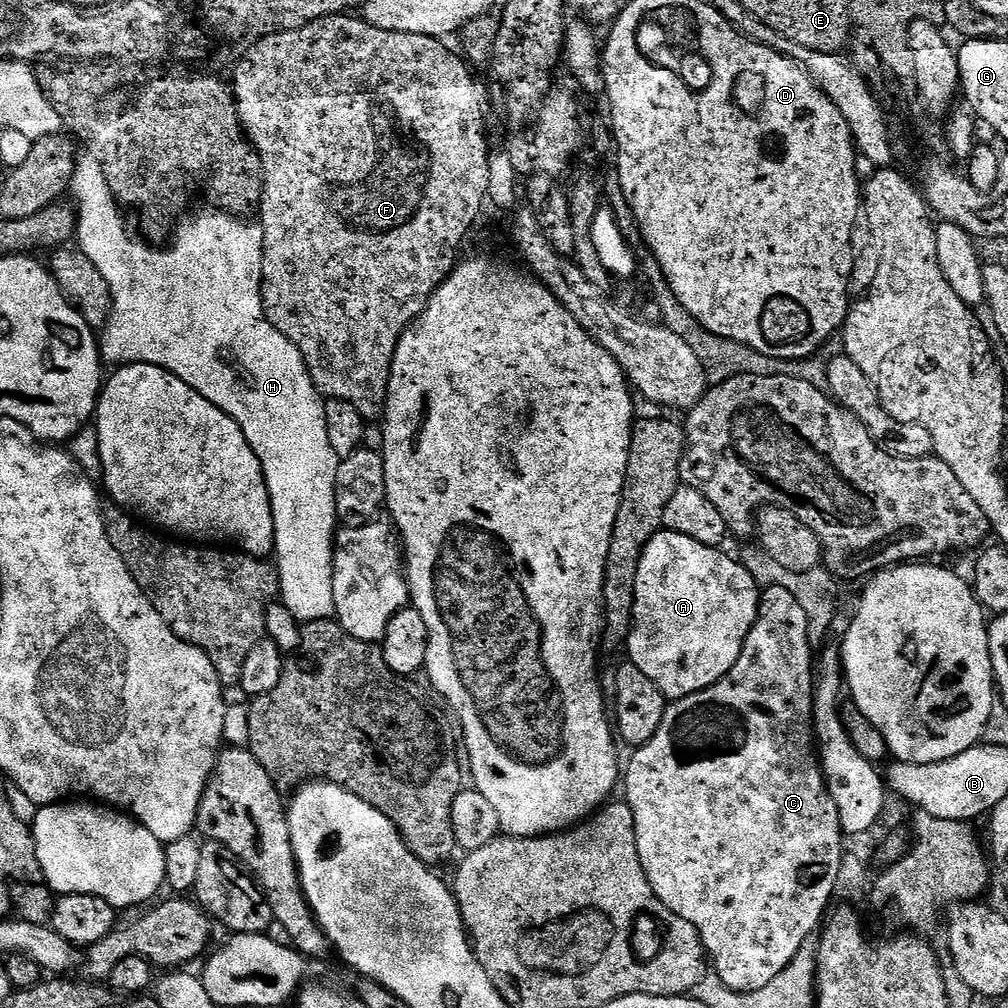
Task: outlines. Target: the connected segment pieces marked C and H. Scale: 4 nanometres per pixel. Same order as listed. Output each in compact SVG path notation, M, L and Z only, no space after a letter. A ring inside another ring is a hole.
M770 586L770 587L769 587L769 588L765 588L765 589L763 589L763 591L761 591L761 593L760 593L760 612L759 612L759 614L758 614L758 615L757 615L757 616L756 616L756 625L755 625L755 626L754 626L754 627L753 627L753 628L752 628L752 629L751 629L751 630L750 630L750 634L749 634L749 635L748 635L748 637L747 637L747 638L746 638L746 642L745 642L745 643L744 643L744 645L743 645L743 646L742 646L742 654L741 654L741 655L740 655L740 657L739 657L739 658L738 658L738 662L734 662L734 666L733 666L733 667L732 667L732 668L731 668L731 669L730 669L730 671L729 671L729 672L727 672L727 674L726 674L726 675L724 675L724 677L723 677L723 678L721 678L721 680L720 680L720 681L718 681L718 682L717 682L717 683L716 683L716 684L715 684L715 685L714 685L714 686L710 686L710 687L709 687L709 688L707 688L707 689L706 689L706 690L702 690L702 691L701 691L701 692L699 692L699 693L698 693L698 694L690 694L690 695L689 695L689 696L687 696L687 697L686 697L686 698L682 698L682 699L681 699L681 700L673 700L673 701L671 701L671 703L669 703L669 704L668 704L668 705L667 705L667 707L665 707L665 710L664 710L664 717L663 717L663 718L662 718L662 726L658 726L658 730L657 730L657 731L656 731L656 733L655 733L655 734L654 734L654 738L650 738L650 742L646 742L646 743L645 743L645 744L644 744L644 745L642 745L642 747L640 747L640 748L638 748L638 749L635 749L635 751L633 751L633 752L632 752L632 753L631 753L631 754L632 754L632 755L633 755L633 756L632 756L632 761L630 761L630 762L629 762L629 764L628 764L628 768L627 768L627 764L626 764L626 771L625 771L625 772L624 772L624 773L623 773L623 776L622 776L622 792L623 792L623 788L624 788L624 792L625 792L625 794L626 794L626 795L628 795L628 796L625 796L625 797L626 797L626 803L628 803L628 805L629 805L629 806L630 806L630 810L631 810L631 811L632 811L632 813L633 813L633 814L634 814L634 826L635 826L635 827L636 827L636 841L637 841L637 842L638 842L638 858L639 858L639 859L640 859L640 861L641 861L641 862L642 862L642 866L643 866L643 867L644 867L644 869L645 869L645 870L646 870L646 878L647 878L647 879L648 879L648 881L649 881L649 882L650 882L650 886L651 886L651 887L652 887L652 889L653 889L653 890L654 890L654 894L655 894L655 895L656 895L656 896L657 896L657 898L659 898L659 899L660 899L660 900L661 900L661 901L662 901L662 902L663 902L663 904L665 904L665 906L667 906L667 908L669 908L669 910L670 910L670 911L671 911L671 912L672 912L672 913L674 913L674 914L675 914L675 916L681 916L681 918L682 918L682 919L683 919L683 920L685 920L685 921L686 921L686 922L690 922L690 926L694 926L694 927L695 927L695 928L696 928L696 929L698 929L698 931L700 931L700 941L702 941L702 943L703 943L703 944L704 944L704 950L705 950L705 953L707 953L707 955L708 955L708 956L709 956L709 957L710 957L710 964L711 964L711 967L712 967L712 964L713 964L713 966L714 966L714 967L716 967L716 972L717 972L717 974L718 974L718 975L720 975L720 980L721 980L721 982L722 982L722 983L724 983L724 984L725 984L725 986L726 986L726 987L728 987L728 990L731 990L731 991L732 991L732 992L733 992L733 993L744 993L744 992L752 992L752 991L756 991L756 990L761 990L761 988L762 988L762 987L764 987L764 986L766 986L766 984L767 984L767 983L768 983L768 982L772 982L772 980L774 980L774 978L776 978L776 977L778 977L778 974L782 974L782 972L783 972L783 971L784 971L784 970L786 970L786 968L787 968L787 966L788 966L788 963L790 963L790 961L791 961L791 959L792 959L792 958L794 958L794 956L795 956L795 954L797 954L797 952L798 952L798 950L799 950L799 948L800 948L800 947L801 947L801 946L802 946L802 945L803 945L803 944L804 944L804 943L806 943L806 942L808 942L808 941L809 941L809 940L810 940L810 937L811 937L811 936L812 936L812 934L811 934L811 932L812 932L812 931L814 931L814 930L815 930L815 928L816 928L816 927L817 927L817 929L819 929L819 928L820 928L820 927L821 927L821 924L822 924L822 921L823 921L823 920L824 920L824 919L825 919L825 916L826 916L826 913L827 913L827 912L828 912L828 911L829 911L829 908L828 908L828 903L830 903L830 902L831 902L831 903L833 903L833 900L834 900L834 897L835 897L835 882L836 882L836 881L837 881L837 877L838 877L838 868L839 868L839 860L840 860L840 859L841 859L841 858L842 858L842 856L843 856L843 842L844 842L844 837L845 837L845 833L844 833L844 832L843 832L843 831L842 831L842 829L841 829L841 826L840 826L840 819L839 819L839 818L838 818L838 806L834 806L834 798L833 798L833 797L832 797L832 795L831 795L831 794L830 794L830 790L829 790L829 789L828 789L828 784L827 784L827 782L826 782L826 781L825 781L825 780L824 780L824 770L823 770L823 768L821 768L821 767L820 767L820 757L819 757L819 755L818 755L818 749L817 749L817 747L816 747L816 737L815 737L815 735L814 735L814 729L813 729L813 726L812 726L812 693L813 693L813 691L814 691L814 652L813 652L813 651L812 651L812 649L811 649L811 648L810 648L810 638L808 638L808 637L807 637L807 632L808 632L808 624L807 624L807 614L806 614L806 610L805 610L805 609L804 609L804 607L803 607L803 606L802 606L802 604L801 604L801 603L799 603L799 602L798 602L798 599L797 599L797 598L795 598L795 597L794 597L794 596L793 596L793 595L792 595L792 594L790 594L790 592L789 592L789 591L788 591L788 590L786 590L786 588L784 588L784 586Z
M91 158L81 159L77 163L76 172L72 175L70 196L77 200L77 204L74 204L74 211L76 213L78 241L80 240L80 244L78 244L79 251L84 252L86 258L90 258L90 262L94 262L94 266L98 266L98 274L102 274L102 278L106 278L106 286L110 288L112 296L112 310L108 314L107 322L102 325L100 355L103 363L105 365L112 364L111 366L126 364L153 364L158 366L162 370L182 378L182 382L186 382L186 386L198 390L198 394L202 394L202 398L214 402L214 406L218 406L218 410L230 414L230 418L234 418L234 422L238 422L238 426L242 426L242 434L246 434L246 442L250 442L254 454L258 454L258 462L262 462L262 474L266 478L266 486L270 490L270 502L274 514L274 538L276 539L274 567L277 576L280 578L279 599L284 607L290 610L290 614L294 614L294 618L301 622L333 619L336 614L336 607L334 606L332 552L336 549L336 533L338 531L336 479L338 478L338 466L341 457L336 456L334 446L330 446L330 438L326 435L324 400L320 393L316 391L314 382L308 373L308 368L304 365L302 354L264 316L262 294L260 293L262 278L264 277L263 228L260 227L259 223L249 222L244 218L227 216L225 212L207 210L208 212L200 212L197 216L189 215L175 229L170 240L170 247L167 250L157 250L153 245L141 242L135 235L132 237L128 233L128 228L124 225L124 216L120 213L122 211L121 205L118 203L116 195L110 190L102 170L96 167L95 160Z

